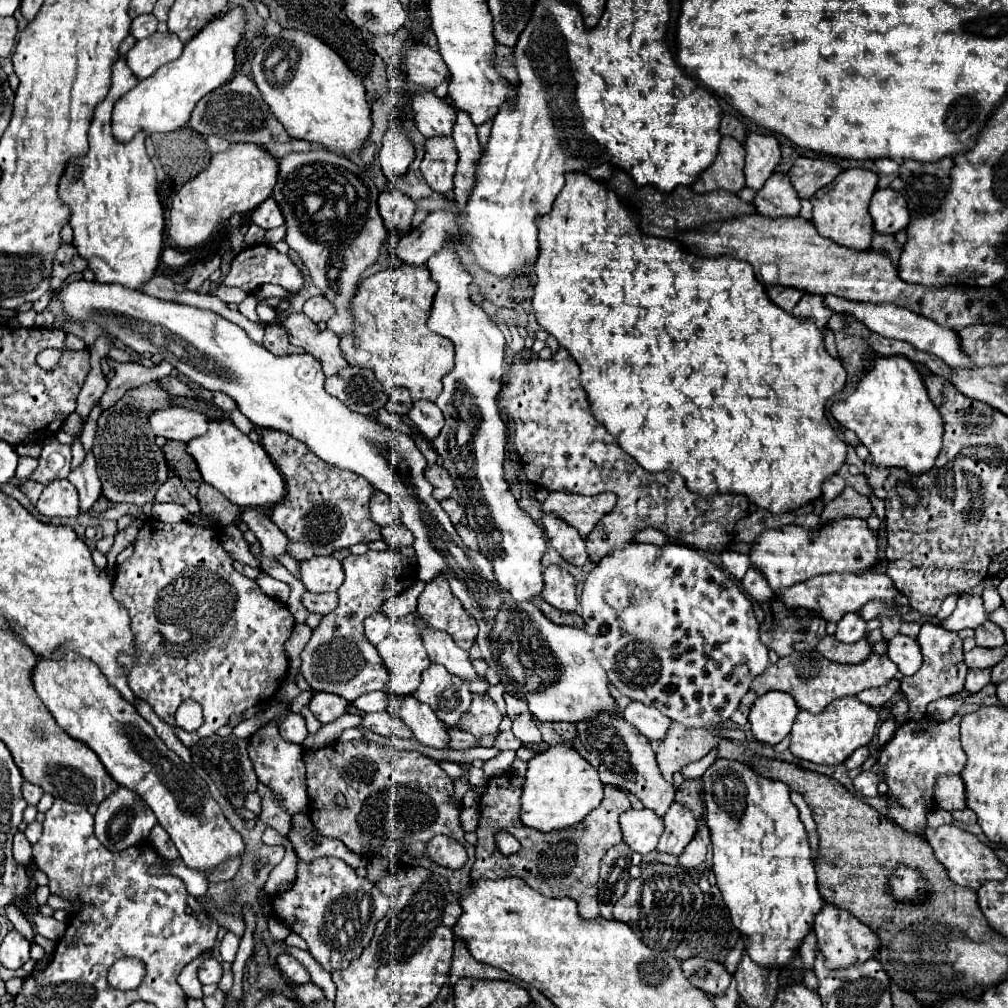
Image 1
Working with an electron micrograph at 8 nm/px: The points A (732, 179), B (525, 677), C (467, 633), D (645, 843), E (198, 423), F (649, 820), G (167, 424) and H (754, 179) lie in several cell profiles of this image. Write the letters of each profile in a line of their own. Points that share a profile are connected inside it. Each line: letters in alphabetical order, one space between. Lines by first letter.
A
B
C
D F
E G
H

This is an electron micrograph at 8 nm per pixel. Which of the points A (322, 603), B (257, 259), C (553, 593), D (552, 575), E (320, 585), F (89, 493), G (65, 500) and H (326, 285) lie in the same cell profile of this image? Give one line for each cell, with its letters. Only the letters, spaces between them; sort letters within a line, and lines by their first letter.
A
B
C D
E
F
G
H

